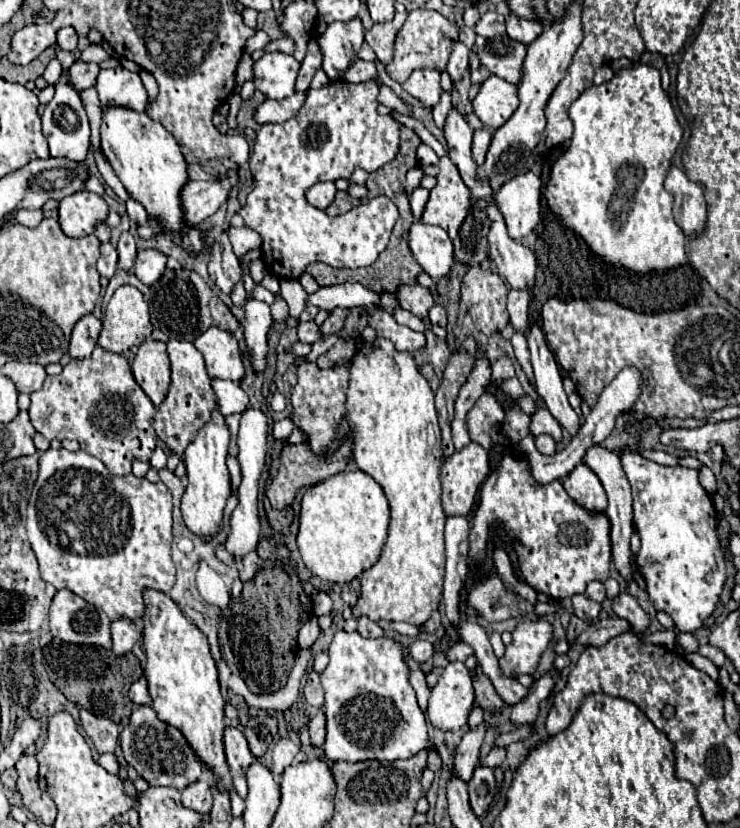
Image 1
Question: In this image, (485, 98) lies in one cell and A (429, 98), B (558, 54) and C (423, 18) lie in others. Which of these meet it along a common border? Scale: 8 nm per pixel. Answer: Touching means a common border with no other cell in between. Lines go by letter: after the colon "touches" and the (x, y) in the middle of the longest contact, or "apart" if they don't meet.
A: apart
B: touches (513, 112)
C: apart

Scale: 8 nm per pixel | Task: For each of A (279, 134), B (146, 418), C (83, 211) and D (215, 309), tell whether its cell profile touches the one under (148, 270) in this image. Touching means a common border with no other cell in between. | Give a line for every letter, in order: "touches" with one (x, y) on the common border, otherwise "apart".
A: apart
B: apart
C: apart
D: touches (160, 277)

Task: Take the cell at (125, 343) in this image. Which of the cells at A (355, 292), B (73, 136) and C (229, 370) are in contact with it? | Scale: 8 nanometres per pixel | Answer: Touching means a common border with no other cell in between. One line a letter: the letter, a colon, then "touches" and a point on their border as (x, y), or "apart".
A: apart
B: apart
C: apart

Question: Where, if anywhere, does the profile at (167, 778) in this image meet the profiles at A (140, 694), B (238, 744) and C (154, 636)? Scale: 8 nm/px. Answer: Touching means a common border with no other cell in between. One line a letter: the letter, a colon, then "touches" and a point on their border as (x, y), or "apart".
A: touches (141, 704)
B: apart
C: touches (180, 732)

